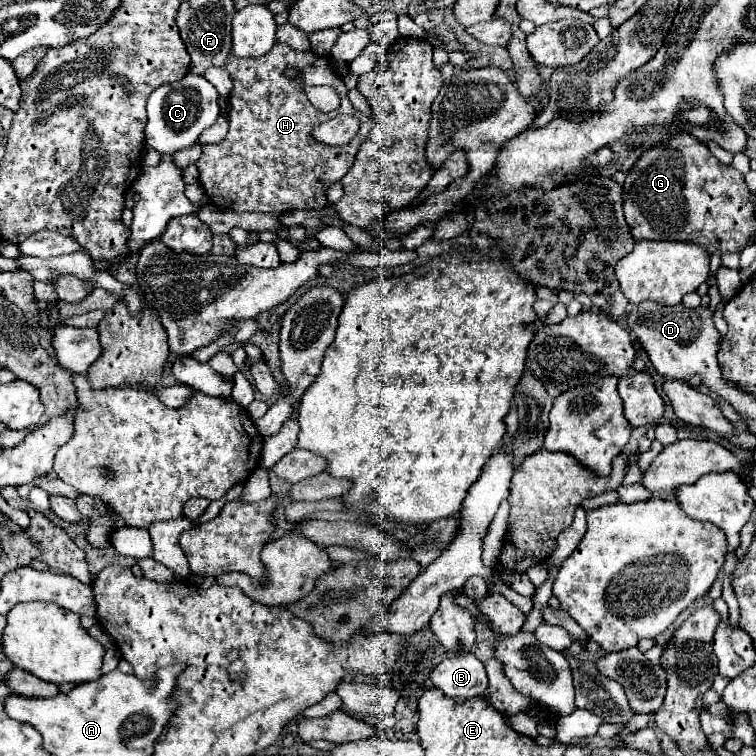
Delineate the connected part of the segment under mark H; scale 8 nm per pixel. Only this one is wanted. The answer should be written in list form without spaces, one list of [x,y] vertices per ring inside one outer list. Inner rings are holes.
[[[275,43],[273,49],[261,57],[235,59],[231,55],[225,69],[229,71],[229,77],[233,81],[233,89],[229,93],[229,113],[227,113],[229,131],[221,143],[201,145],[203,153],[201,153],[199,161],[195,163],[199,169],[199,183],[203,185],[211,203],[221,207],[221,209],[259,211],[259,213],[271,213],[275,217],[279,217],[281,213],[287,213],[287,211],[295,211],[295,209],[323,209],[323,207],[327,207],[327,199],[325,199],[327,187],[331,187],[335,181],[341,181],[343,175],[347,175],[347,171],[351,169],[351,165],[355,161],[359,145],[367,139],[369,131],[375,127],[371,117],[357,113],[353,109],[353,105],[349,103],[347,87],[345,87],[343,79],[337,75],[335,61],[331,59],[331,55],[317,55],[313,51],[295,51],[289,45]],[[287,65],[297,67],[301,71],[301,79],[289,81],[283,75]],[[311,85],[333,87],[341,99],[339,109],[335,109],[331,113],[323,113],[317,107],[313,107],[303,91],[303,87],[311,87]],[[343,113],[355,115],[361,121],[361,129],[349,145],[327,147],[327,145],[319,145],[315,139],[311,139],[311,129],[315,125],[329,121],[329,119],[343,115]]]

